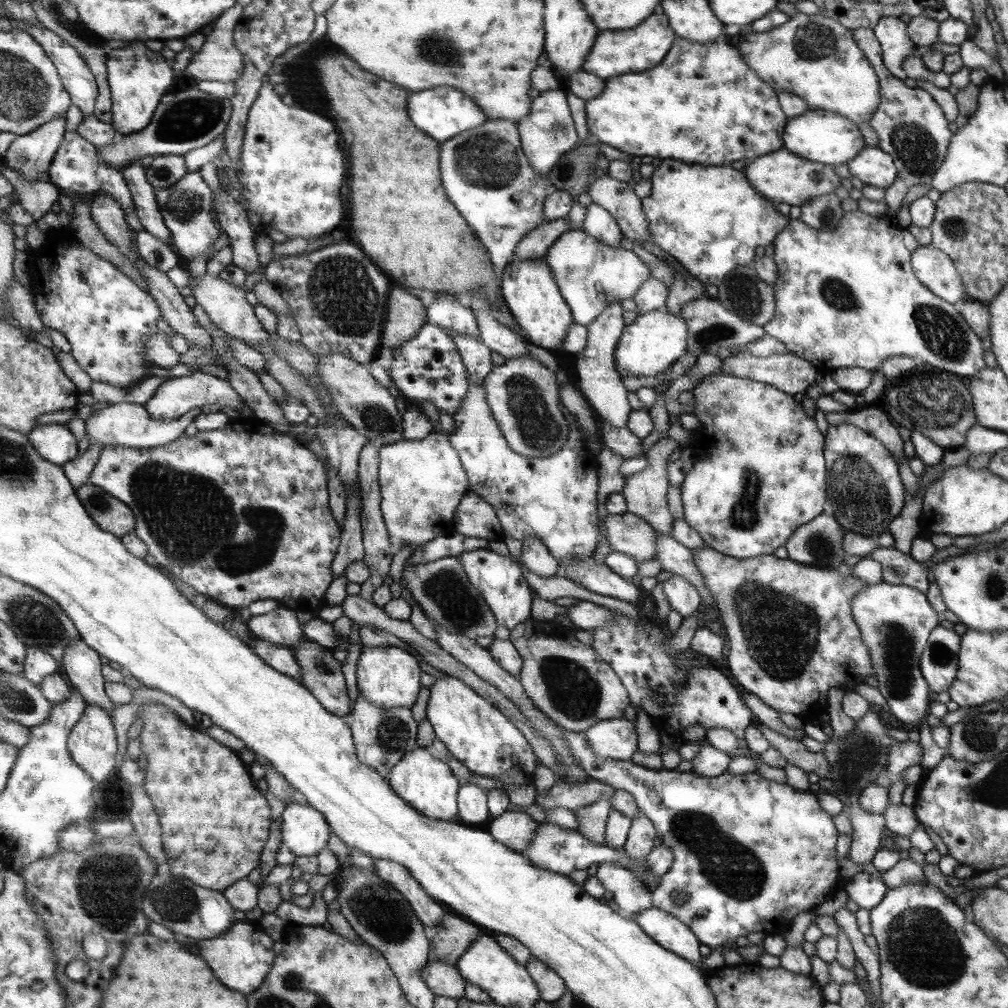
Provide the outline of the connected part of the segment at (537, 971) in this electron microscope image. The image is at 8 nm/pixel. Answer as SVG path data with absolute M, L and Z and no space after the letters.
M536 958L528 962L526 969L530 972L531 977L535 979L536 986L539 989L539 997L542 1000L548 1003L560 1001L560 998L564 996L566 987L558 973Z

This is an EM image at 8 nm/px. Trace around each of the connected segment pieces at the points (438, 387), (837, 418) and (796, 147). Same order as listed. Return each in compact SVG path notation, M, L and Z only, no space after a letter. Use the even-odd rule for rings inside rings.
M425 323L419 334L403 342L392 354L387 368L389 379L409 403L431 402L441 414L454 416L470 389L467 367L450 335L438 326Z
M864 405L859 410L849 412L827 412L825 413L828 423L832 426L840 423L854 423L868 434L874 435L883 445L887 447L896 460L907 459L904 455L904 441L898 433L898 428L892 425L891 417L885 409L877 406Z
M808 110L805 114L788 120L783 134L784 149L800 158L833 166L850 162L865 146L864 137L852 120L829 111Z

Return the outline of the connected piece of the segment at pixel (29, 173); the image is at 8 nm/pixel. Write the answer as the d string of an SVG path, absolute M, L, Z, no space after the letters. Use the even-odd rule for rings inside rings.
M58 116L52 122L44 124L42 128L38 128L35 132L27 135L19 135L12 145L8 148L5 160L12 170L21 172L26 180L30 182L50 182L51 166L54 162L57 150L60 148L62 141L67 133L68 118Z

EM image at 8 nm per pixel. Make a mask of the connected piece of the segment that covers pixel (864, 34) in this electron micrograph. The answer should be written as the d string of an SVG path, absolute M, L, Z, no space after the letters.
M857 28L853 32L858 46L862 48L879 76L882 97L879 110L870 120L872 130L876 132L876 136L880 136L877 145L892 155L899 178L906 179L913 185L928 185L944 162L952 136L942 108L926 90L909 88L904 81L887 71L881 45L872 29Z

